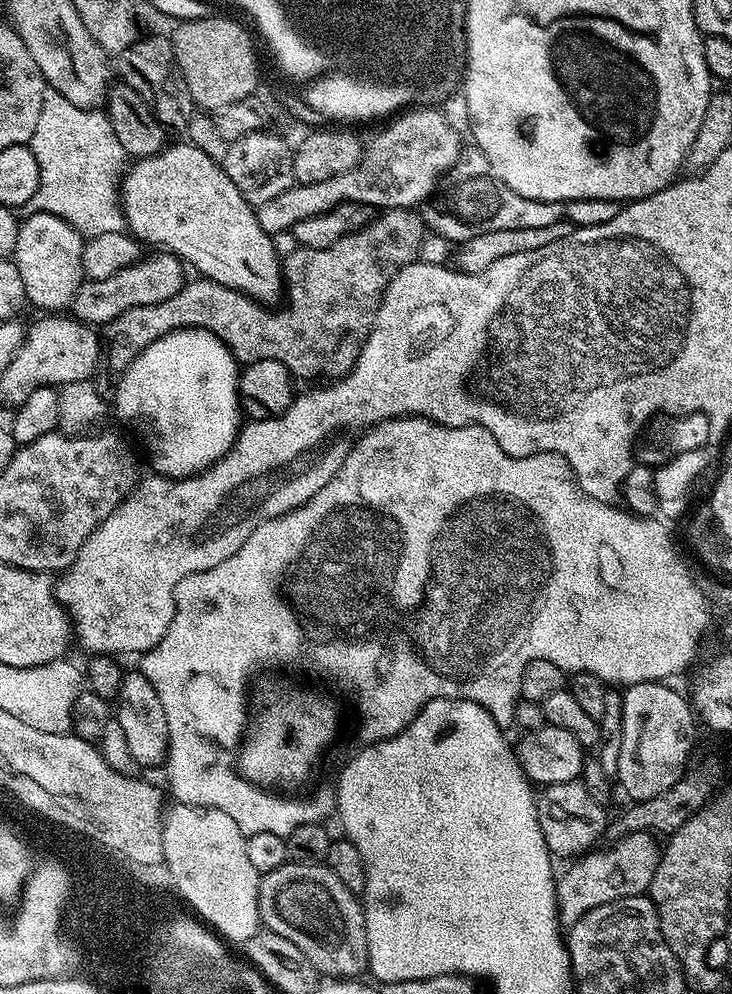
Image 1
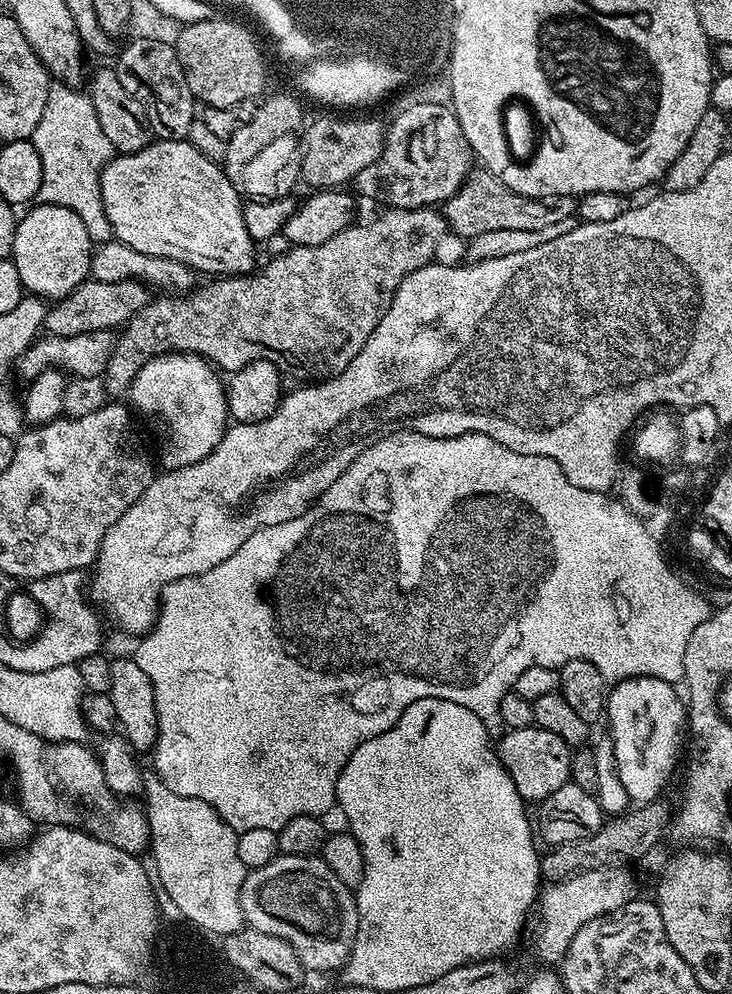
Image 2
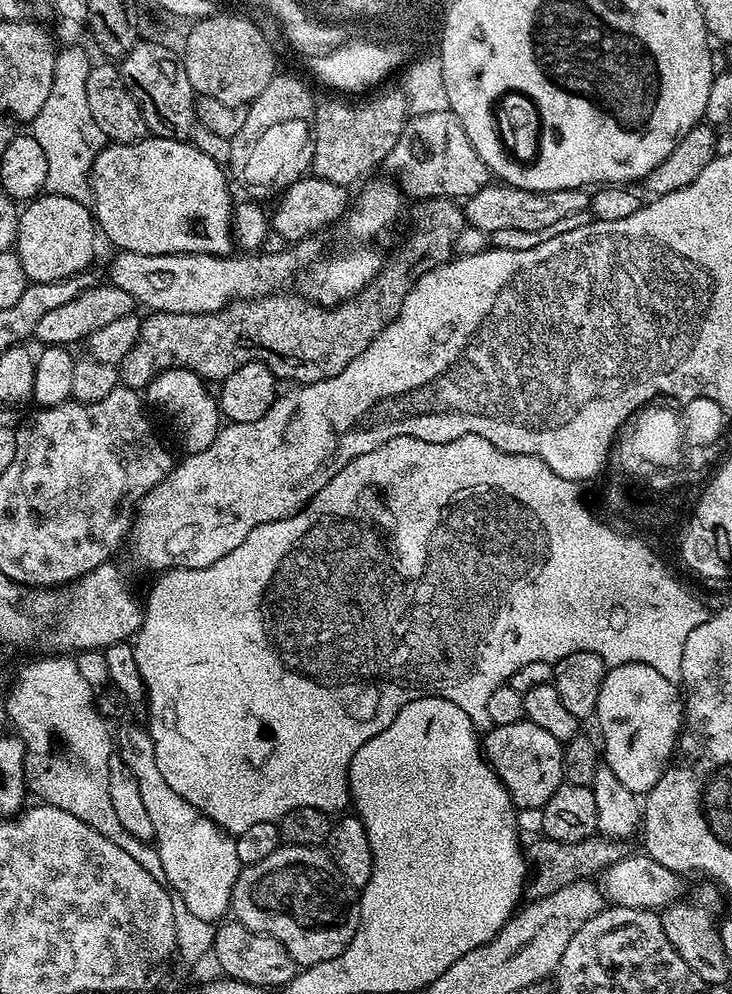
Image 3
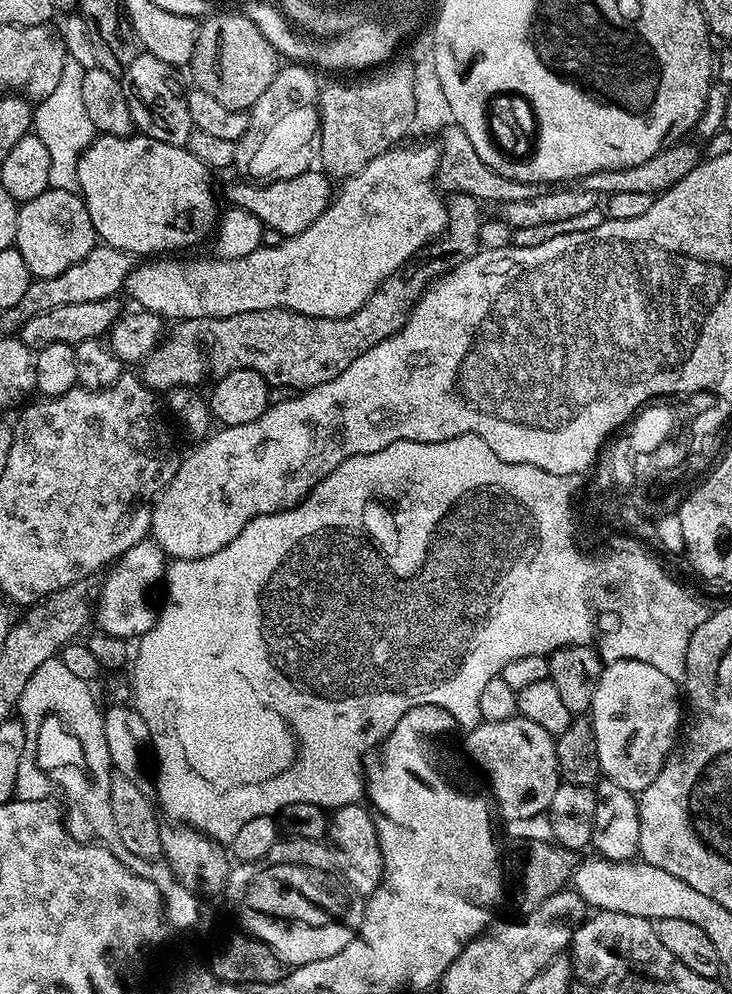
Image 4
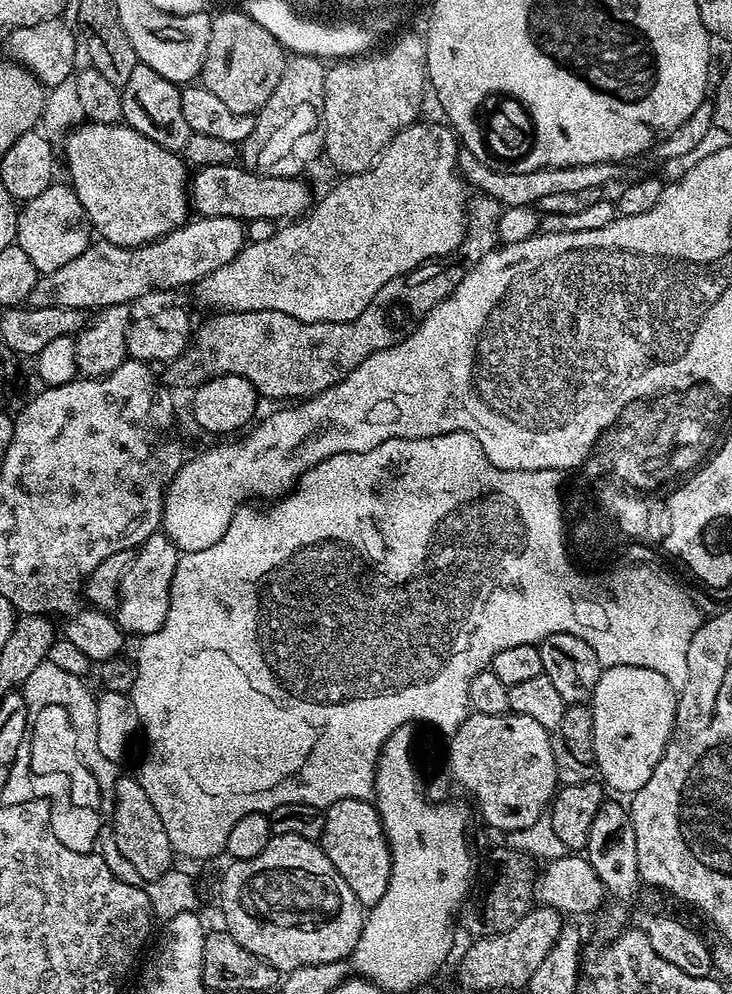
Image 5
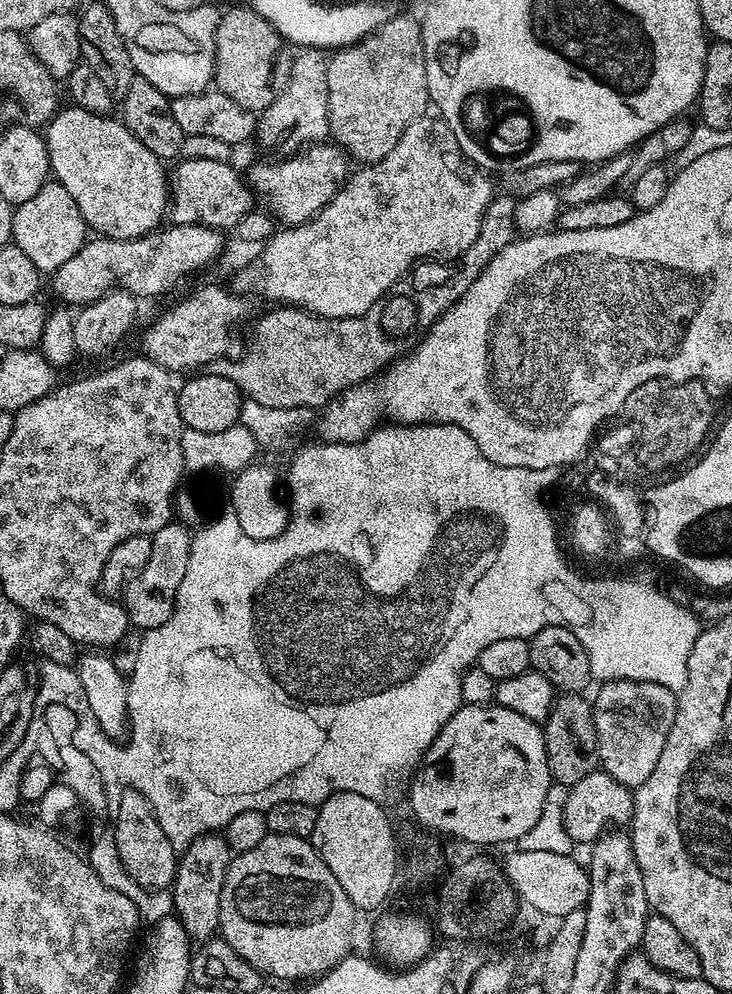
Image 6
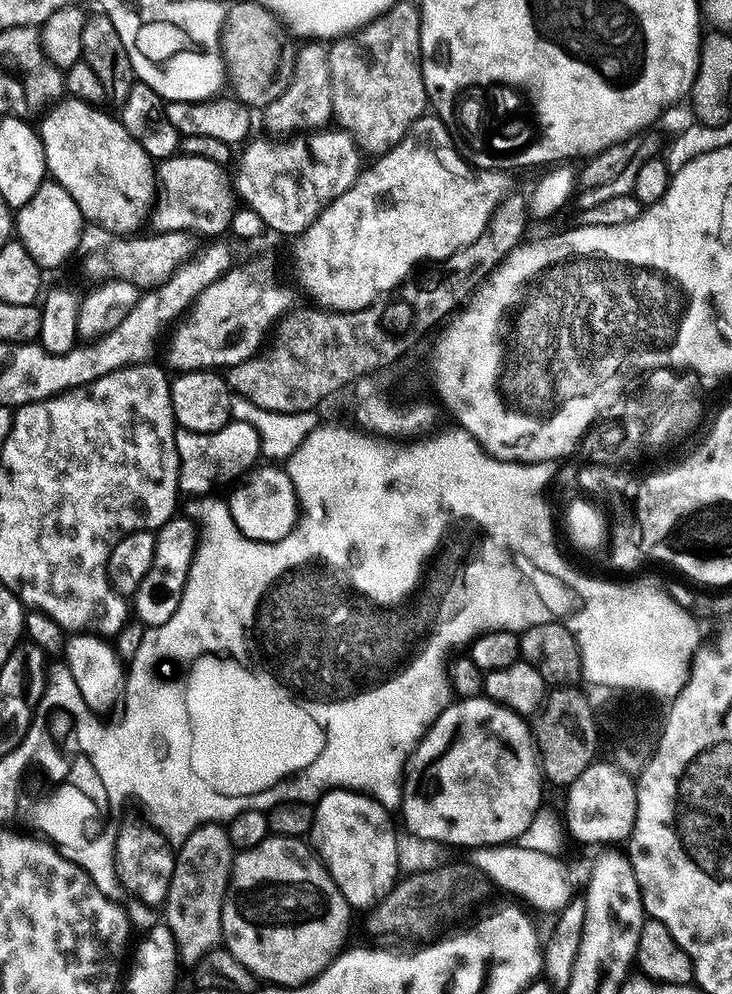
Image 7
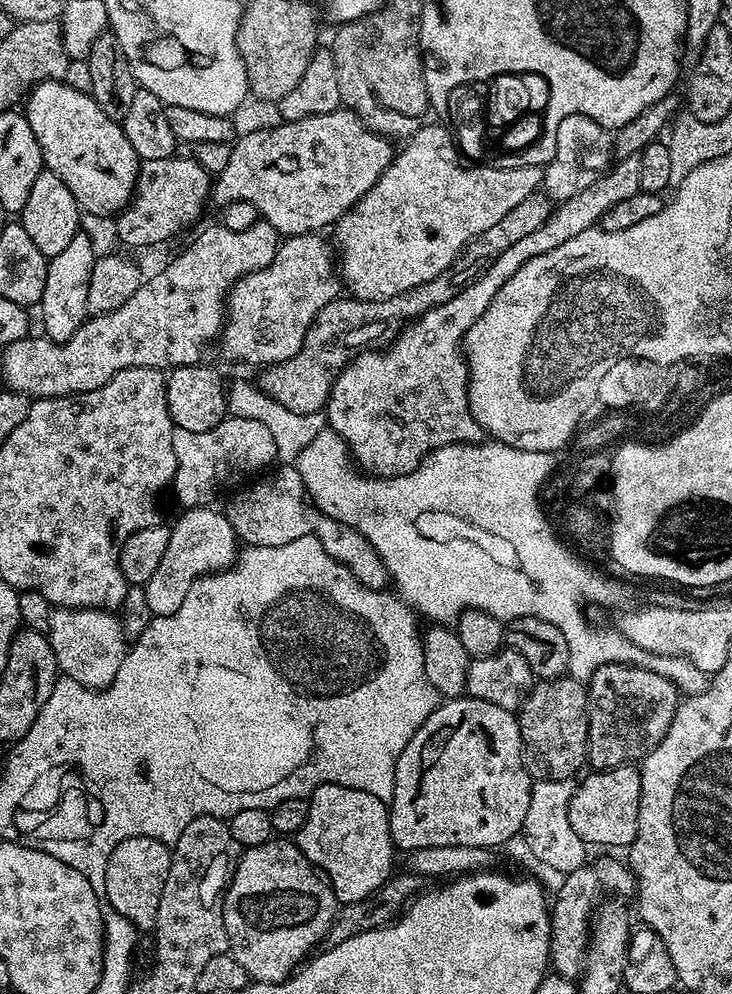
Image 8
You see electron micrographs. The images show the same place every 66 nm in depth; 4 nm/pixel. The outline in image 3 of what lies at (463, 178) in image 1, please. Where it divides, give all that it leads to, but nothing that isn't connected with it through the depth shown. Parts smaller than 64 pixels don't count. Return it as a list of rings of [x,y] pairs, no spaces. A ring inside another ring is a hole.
[[[489,182],[482,190],[467,197],[462,204],[465,221],[471,227],[491,234],[498,230],[546,230],[553,222],[559,222],[569,214],[589,211],[590,196],[582,188],[557,188],[555,192],[527,192],[521,188],[511,188],[506,182]]]

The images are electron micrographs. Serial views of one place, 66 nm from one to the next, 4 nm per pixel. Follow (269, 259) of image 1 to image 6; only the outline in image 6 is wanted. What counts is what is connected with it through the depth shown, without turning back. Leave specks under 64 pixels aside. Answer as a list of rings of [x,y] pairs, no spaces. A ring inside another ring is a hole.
[[[77,106],[69,107],[61,107],[46,125],[48,157],[52,163],[51,175],[66,186],[70,198],[78,202],[84,223],[93,233],[109,240],[133,240],[157,231],[161,227],[160,219],[163,216],[165,219],[170,208],[170,180],[166,172],[164,176],[165,165],[146,150],[146,146],[142,146],[142,142],[138,142],[138,138],[134,138],[132,131],[119,119],[88,113]]]

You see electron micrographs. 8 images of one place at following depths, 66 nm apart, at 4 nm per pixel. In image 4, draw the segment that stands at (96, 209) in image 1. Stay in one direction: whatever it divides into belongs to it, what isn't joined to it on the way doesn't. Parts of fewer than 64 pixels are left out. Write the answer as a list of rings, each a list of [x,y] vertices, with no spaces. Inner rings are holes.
[[[70,58],[62,66],[62,79],[45,100],[35,105],[32,114],[34,134],[42,138],[42,146],[50,153],[50,182],[48,187],[76,192],[79,189],[78,162],[80,155],[86,151],[96,139],[98,133],[93,122],[90,122],[85,103],[82,102],[82,78],[85,65],[80,65],[76,58]]]

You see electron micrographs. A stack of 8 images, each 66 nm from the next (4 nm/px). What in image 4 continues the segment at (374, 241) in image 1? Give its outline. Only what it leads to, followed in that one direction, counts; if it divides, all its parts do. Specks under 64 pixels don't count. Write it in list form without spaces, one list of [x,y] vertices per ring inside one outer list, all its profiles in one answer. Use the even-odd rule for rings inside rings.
[[[461,192],[451,193],[446,200],[448,206],[448,229],[444,235],[433,240],[423,252],[419,253],[411,262],[404,265],[400,271],[395,272],[390,278],[386,278],[380,289],[375,292],[357,312],[346,318],[314,318],[306,314],[288,312],[284,308],[274,310],[258,310],[246,314],[234,314],[230,318],[194,318],[182,320],[171,325],[170,331],[161,339],[150,355],[145,357],[138,368],[138,375],[144,381],[147,388],[157,394],[167,393],[173,388],[187,388],[200,386],[196,384],[211,385],[221,380],[226,374],[234,370],[249,368],[258,374],[270,386],[276,384],[280,388],[292,388],[288,390],[303,390],[322,386],[322,382],[330,382],[342,374],[354,362],[354,358],[362,358],[370,346],[378,346],[386,338],[404,329],[404,323],[416,305],[420,295],[424,293],[429,284],[439,280],[447,272],[453,272],[458,265],[466,262],[473,254],[481,251],[480,245],[480,216],[481,201],[476,200],[470,194]]]

